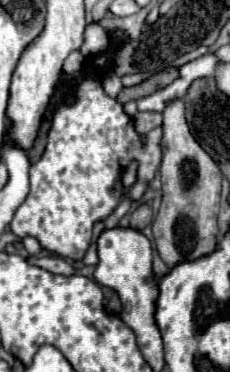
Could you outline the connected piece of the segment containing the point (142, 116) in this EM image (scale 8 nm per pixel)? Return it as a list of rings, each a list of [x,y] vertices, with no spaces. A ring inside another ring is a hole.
[[[137,112],[135,118],[133,118],[133,122],[135,122],[135,130],[137,130],[141,136],[145,136],[145,134],[147,134],[149,130],[153,130],[155,126],[161,126],[163,116],[161,116],[161,112]]]

